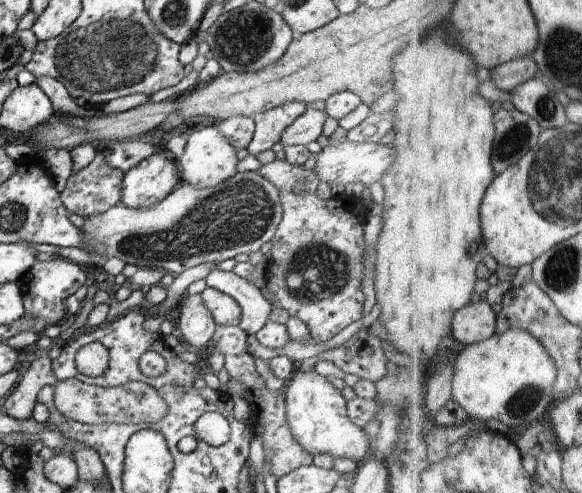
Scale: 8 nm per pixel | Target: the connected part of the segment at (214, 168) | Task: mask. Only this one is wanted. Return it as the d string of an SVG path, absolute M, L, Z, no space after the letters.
M216 125L189 133L186 139L188 142L184 154L176 160L180 184L187 183L194 189L204 189L220 185L220 182L237 174L236 165L240 161L237 151L228 143L227 137L217 130Z

